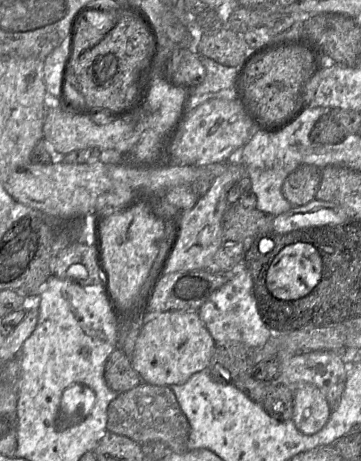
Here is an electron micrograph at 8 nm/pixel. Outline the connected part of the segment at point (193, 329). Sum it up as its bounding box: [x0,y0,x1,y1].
[131,311,216,386]

